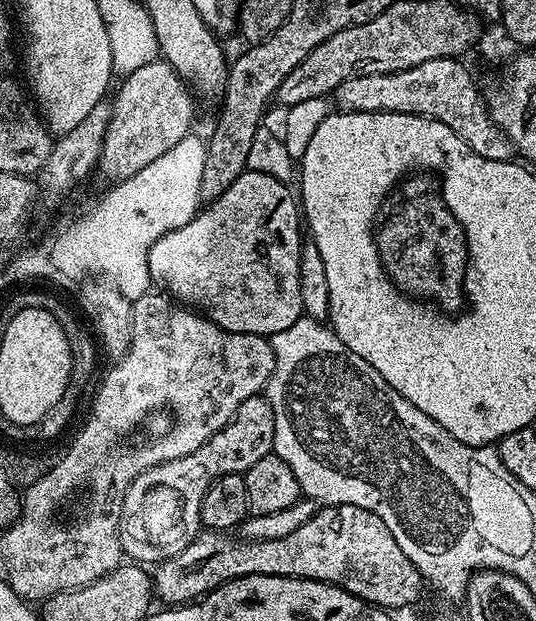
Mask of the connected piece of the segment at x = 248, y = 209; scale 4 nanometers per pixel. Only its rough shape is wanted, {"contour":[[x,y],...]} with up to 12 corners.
{"contour":[[245,169],[154,243],[153,284],[227,331],[302,317],[302,211]]}

